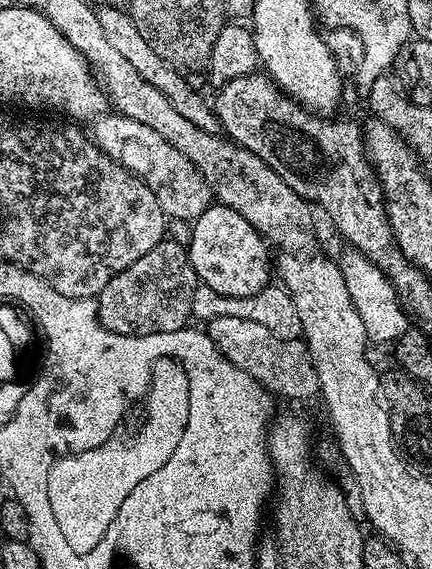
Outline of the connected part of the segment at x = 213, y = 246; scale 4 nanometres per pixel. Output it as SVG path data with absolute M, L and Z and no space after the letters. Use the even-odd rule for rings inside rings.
M219 202L209 204L197 220L191 221L186 247L197 281L210 286L210 290L218 290L218 294L246 298L269 287L269 245L259 230L230 206Z

